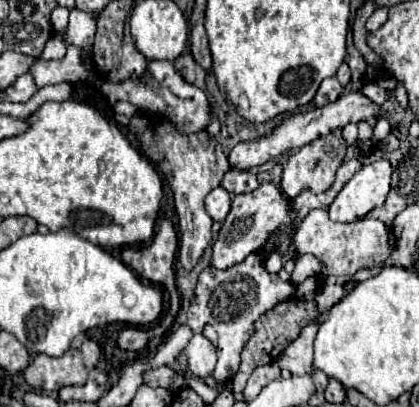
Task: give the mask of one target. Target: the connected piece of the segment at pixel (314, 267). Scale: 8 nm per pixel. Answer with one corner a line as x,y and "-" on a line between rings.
307,254
295,262
295,270
293,270
289,280
295,286
295,284
303,282
307,276
319,276
319,272
321,272
321,264
315,260
315,256

